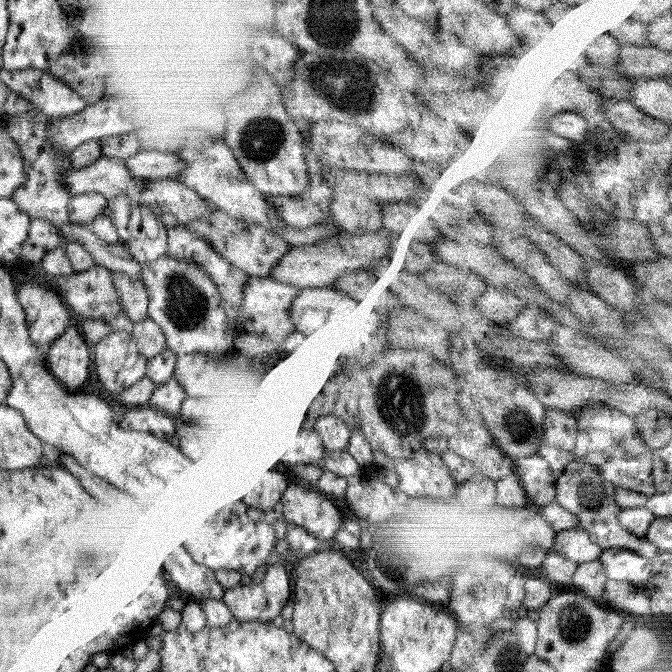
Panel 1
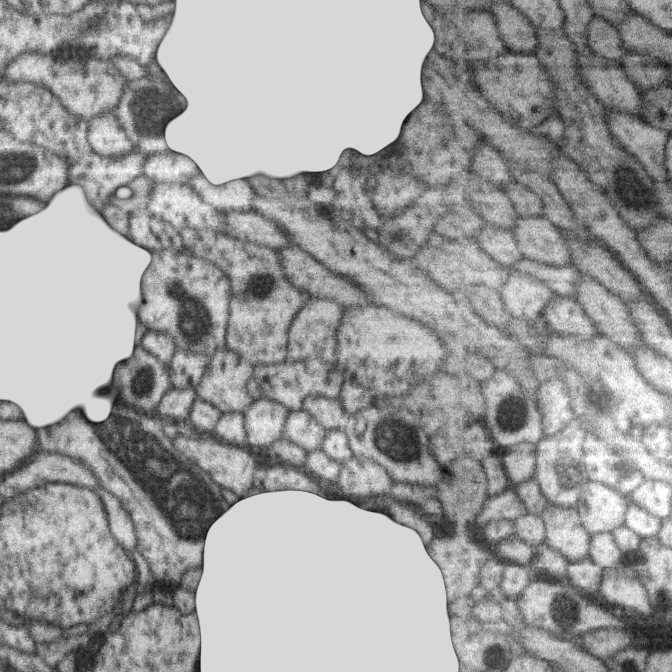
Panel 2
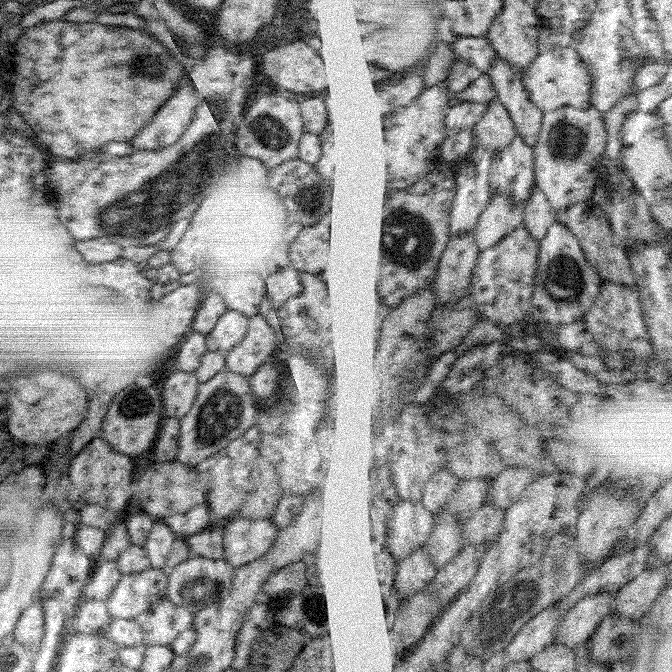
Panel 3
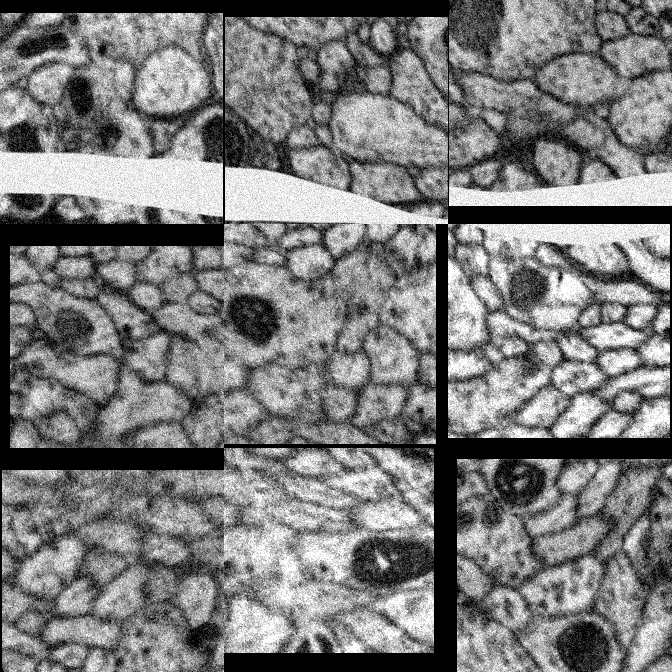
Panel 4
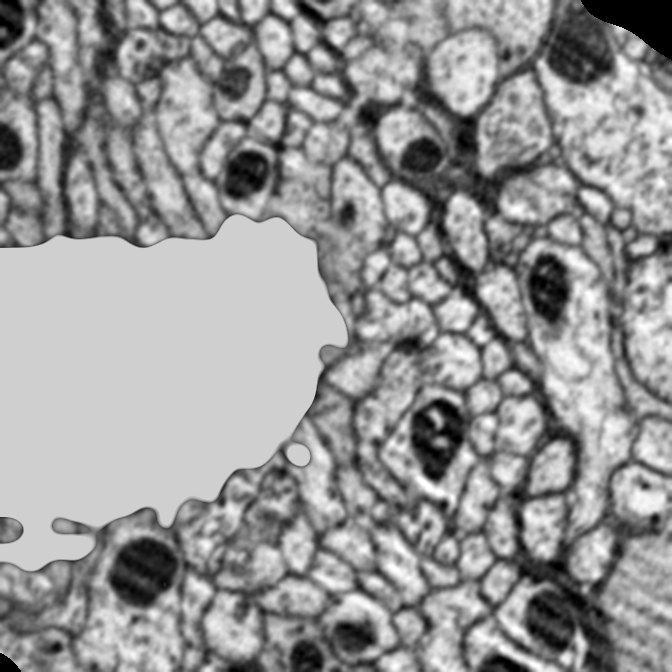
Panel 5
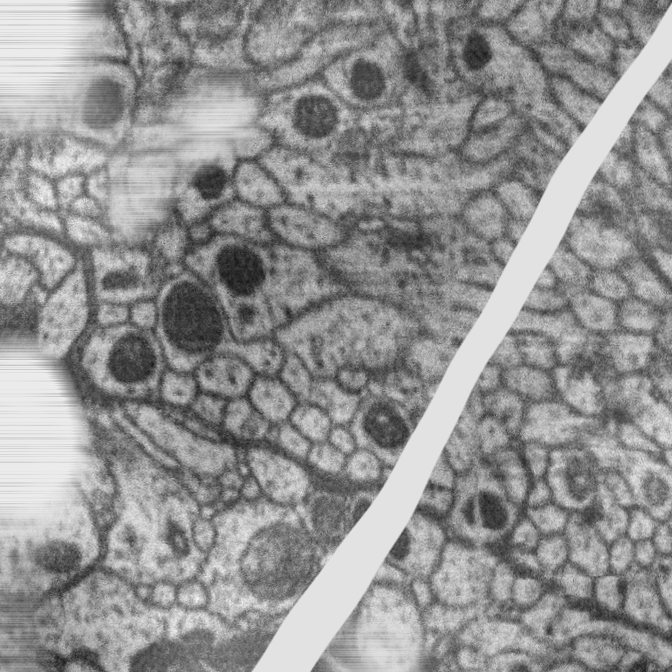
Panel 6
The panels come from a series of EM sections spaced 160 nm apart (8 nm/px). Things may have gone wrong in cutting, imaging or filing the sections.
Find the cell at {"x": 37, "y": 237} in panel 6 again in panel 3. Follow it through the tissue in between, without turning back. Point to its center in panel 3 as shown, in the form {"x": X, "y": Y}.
{"x": 396, "y": 48}

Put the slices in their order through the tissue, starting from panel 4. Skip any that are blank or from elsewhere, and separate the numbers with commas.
4, 1, 5, 2, 3, 6

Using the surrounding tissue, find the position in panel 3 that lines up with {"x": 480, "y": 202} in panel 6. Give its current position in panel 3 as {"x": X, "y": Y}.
{"x": 482, "y": 470}

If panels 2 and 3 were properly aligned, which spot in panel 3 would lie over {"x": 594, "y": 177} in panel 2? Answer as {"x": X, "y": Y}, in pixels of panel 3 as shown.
{"x": 524, "y": 568}

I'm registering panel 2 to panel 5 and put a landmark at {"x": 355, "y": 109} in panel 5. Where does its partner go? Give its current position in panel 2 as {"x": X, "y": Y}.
{"x": 458, "y": 528}

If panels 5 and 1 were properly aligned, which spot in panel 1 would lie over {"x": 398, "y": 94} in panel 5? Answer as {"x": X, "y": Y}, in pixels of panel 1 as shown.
{"x": 450, "y": 580}

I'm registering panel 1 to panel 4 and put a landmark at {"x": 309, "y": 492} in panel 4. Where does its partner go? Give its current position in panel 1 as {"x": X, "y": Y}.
{"x": 403, "y": 186}

